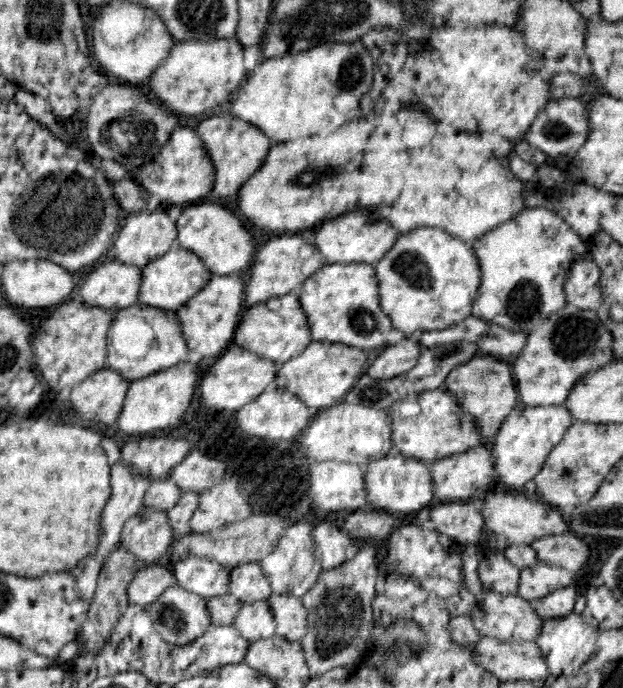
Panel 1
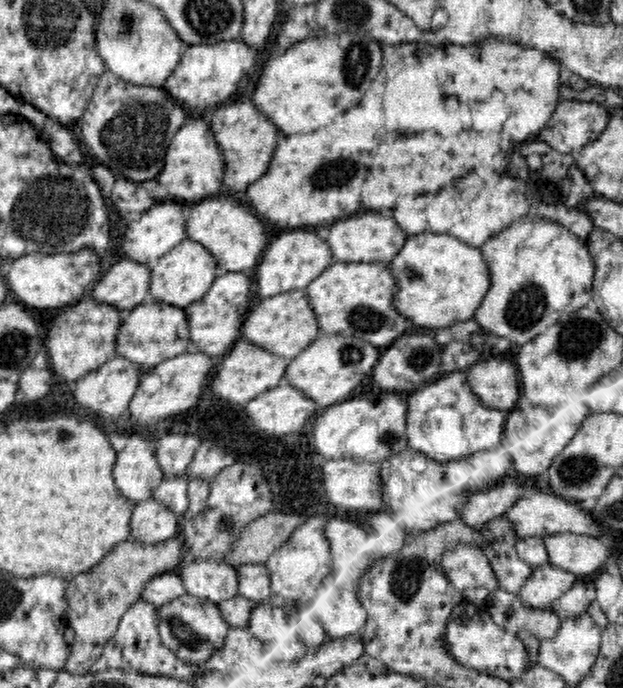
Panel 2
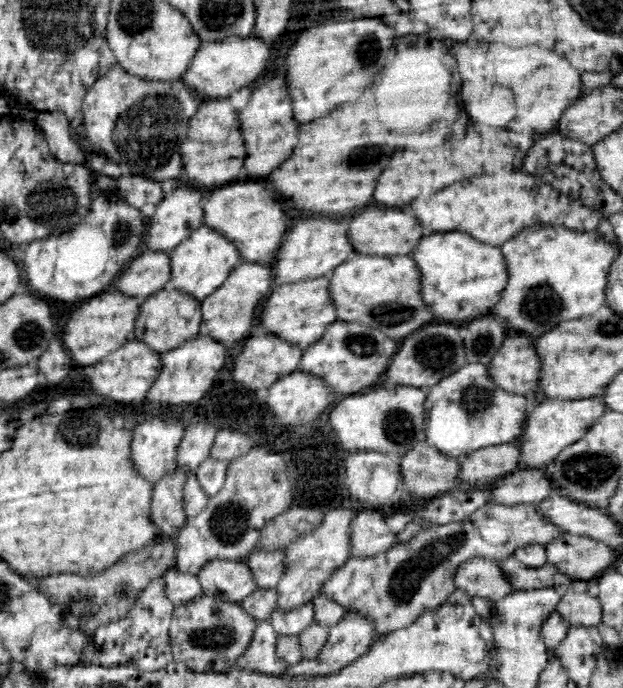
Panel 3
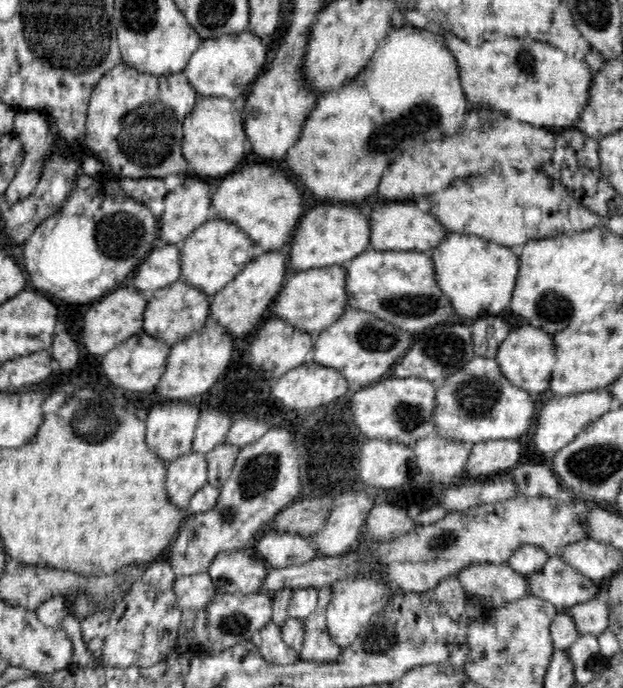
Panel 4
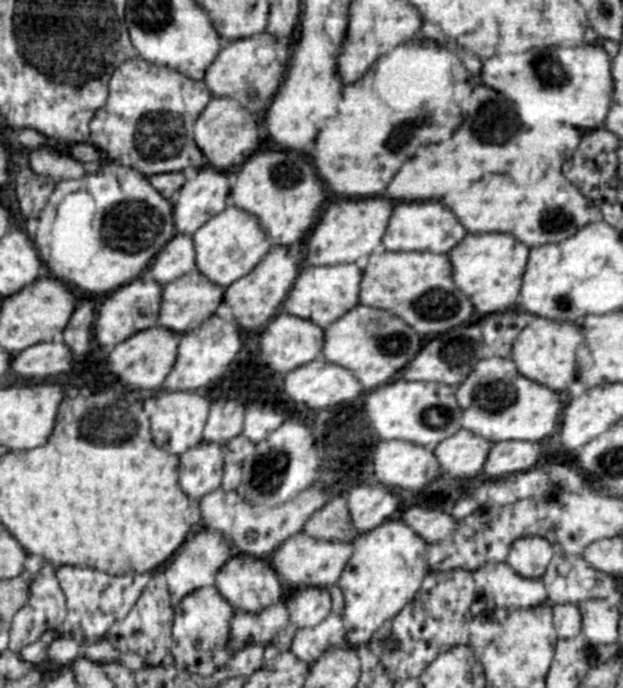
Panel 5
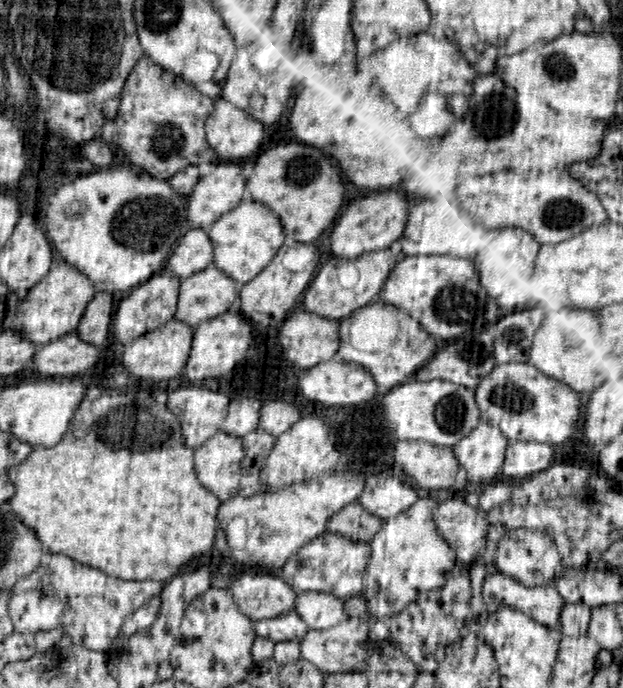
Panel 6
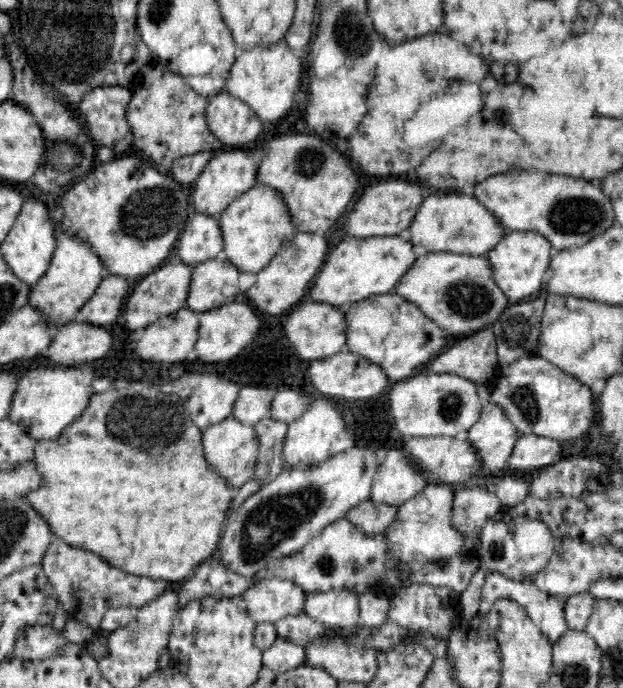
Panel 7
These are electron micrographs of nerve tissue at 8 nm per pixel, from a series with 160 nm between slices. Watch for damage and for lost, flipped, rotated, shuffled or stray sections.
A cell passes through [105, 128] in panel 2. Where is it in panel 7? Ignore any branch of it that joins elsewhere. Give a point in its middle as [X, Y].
[168, 119]

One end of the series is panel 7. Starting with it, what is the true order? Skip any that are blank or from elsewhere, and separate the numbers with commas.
7, 6, 5, 4, 3, 2, 1

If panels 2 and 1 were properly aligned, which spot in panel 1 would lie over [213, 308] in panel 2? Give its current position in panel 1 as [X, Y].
[218, 304]

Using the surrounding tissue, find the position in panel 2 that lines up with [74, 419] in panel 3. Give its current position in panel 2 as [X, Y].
[69, 423]

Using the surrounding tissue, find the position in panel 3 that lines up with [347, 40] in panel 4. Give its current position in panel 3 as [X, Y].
[353, 48]

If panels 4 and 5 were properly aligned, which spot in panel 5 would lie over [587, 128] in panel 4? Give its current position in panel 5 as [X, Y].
[595, 130]

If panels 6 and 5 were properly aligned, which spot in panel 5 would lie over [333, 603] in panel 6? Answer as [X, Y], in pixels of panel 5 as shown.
[329, 599]

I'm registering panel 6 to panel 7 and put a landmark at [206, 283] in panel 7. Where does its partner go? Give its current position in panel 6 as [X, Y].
[210, 287]

